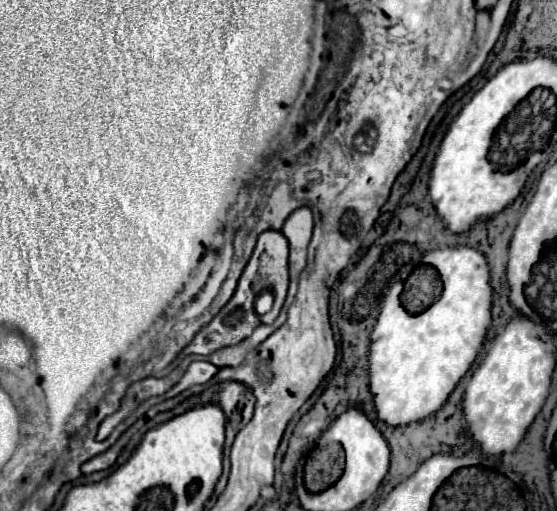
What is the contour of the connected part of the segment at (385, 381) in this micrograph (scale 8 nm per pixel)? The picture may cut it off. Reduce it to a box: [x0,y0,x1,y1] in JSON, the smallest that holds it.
[368,247,492,427]

